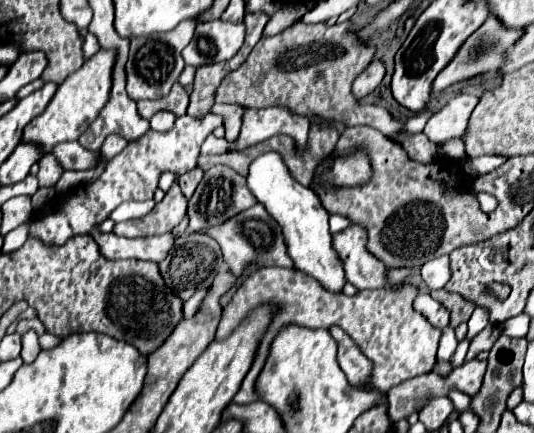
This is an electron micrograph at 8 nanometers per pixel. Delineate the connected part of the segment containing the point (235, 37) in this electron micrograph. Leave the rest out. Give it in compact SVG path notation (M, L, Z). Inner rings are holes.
M204 22L196 26L194 38L182 50L182 58L188 66L206 66L230 60L244 44L246 26L244 22Z

